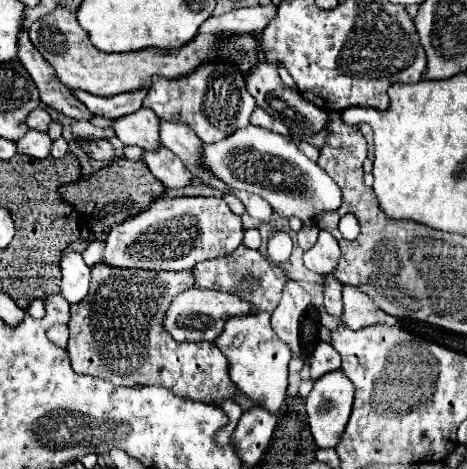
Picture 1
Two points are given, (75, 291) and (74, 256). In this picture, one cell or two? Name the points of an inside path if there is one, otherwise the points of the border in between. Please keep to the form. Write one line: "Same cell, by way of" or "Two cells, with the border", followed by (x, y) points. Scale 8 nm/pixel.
Same cell, by way of (74, 274)

